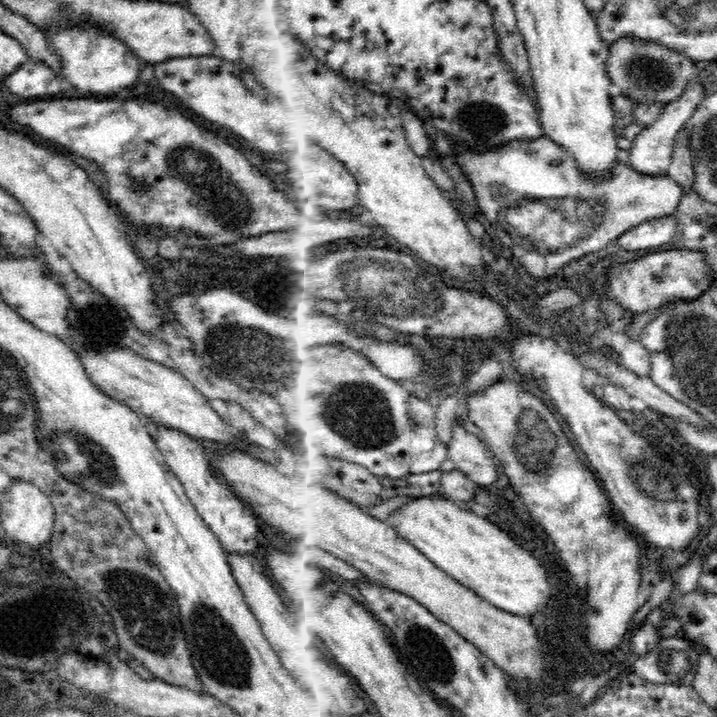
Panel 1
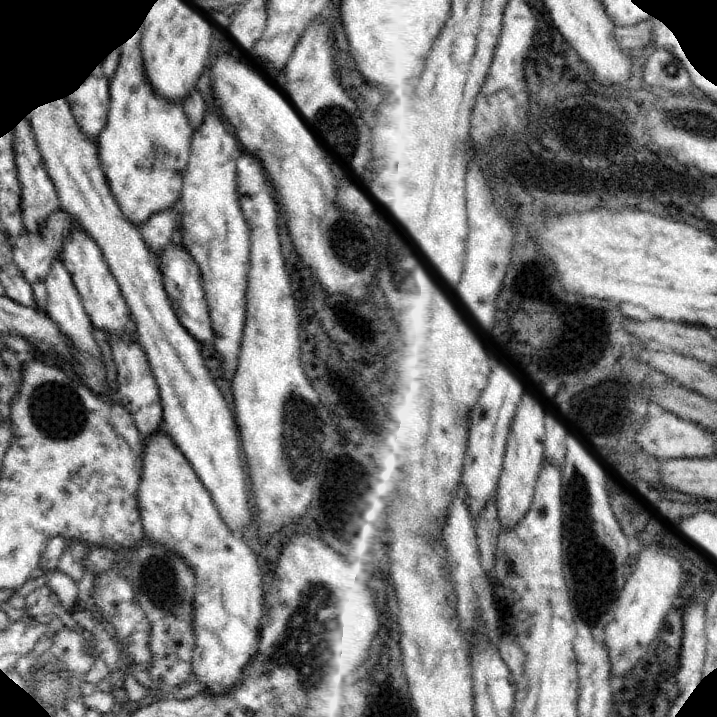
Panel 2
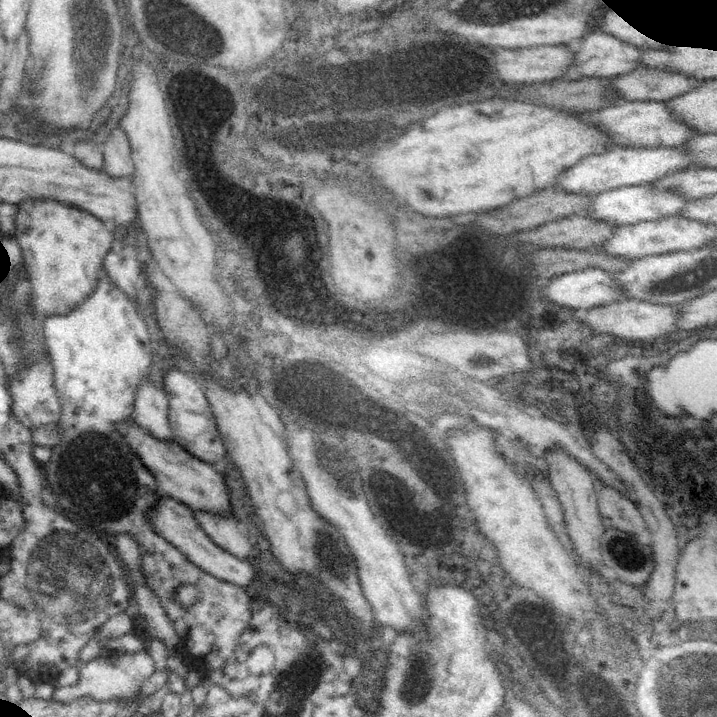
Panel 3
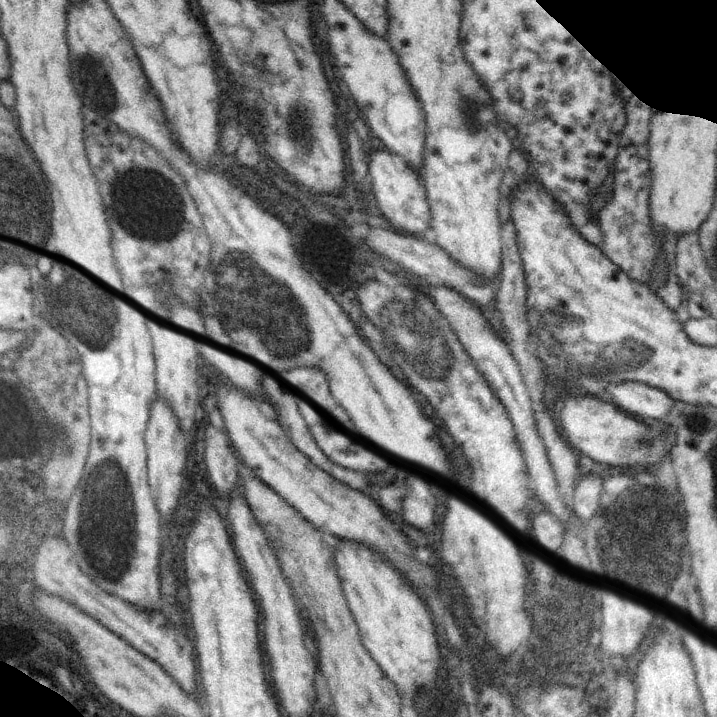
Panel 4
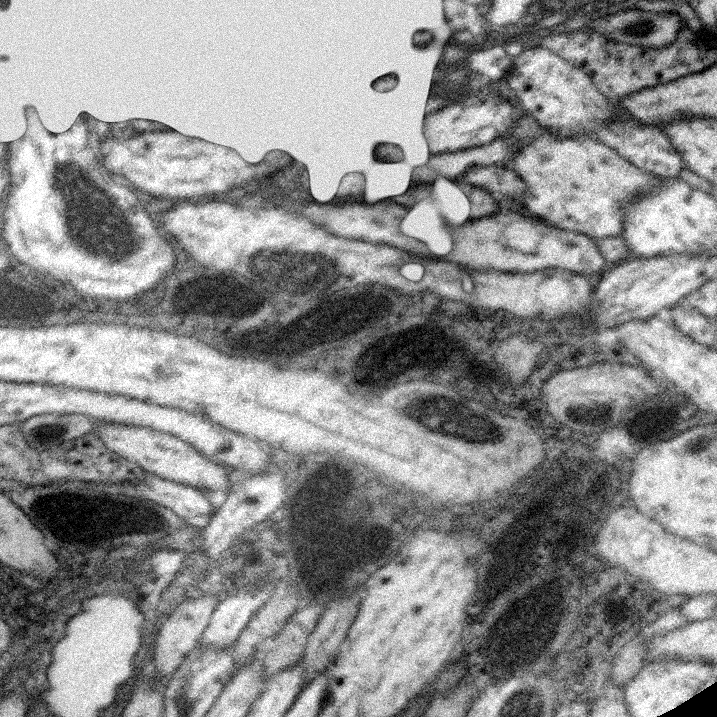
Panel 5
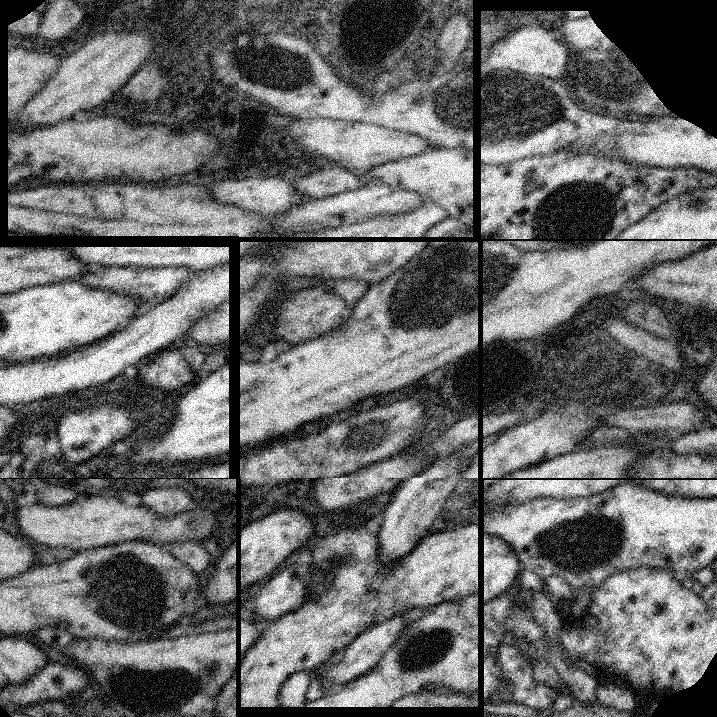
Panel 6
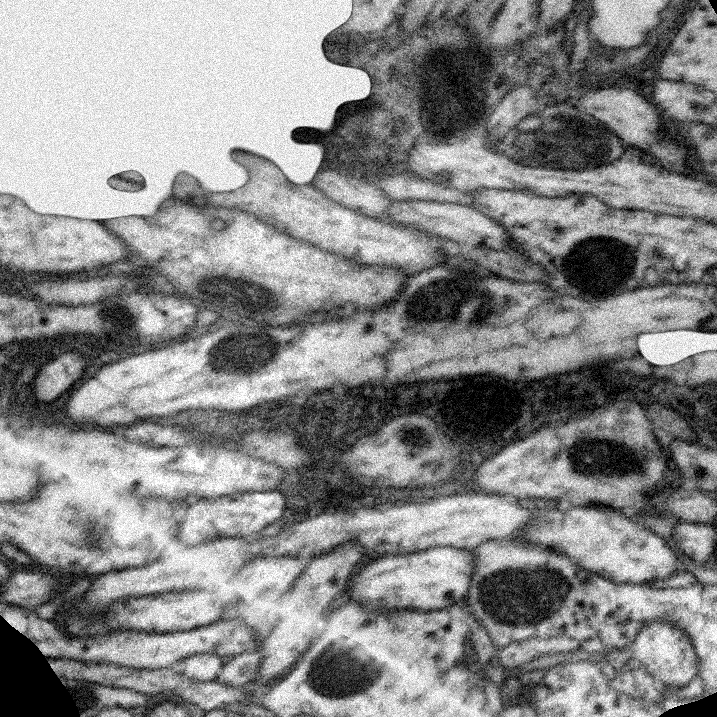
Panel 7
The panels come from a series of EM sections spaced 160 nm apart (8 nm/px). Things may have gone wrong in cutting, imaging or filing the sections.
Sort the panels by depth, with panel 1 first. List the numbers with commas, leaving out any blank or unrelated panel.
1, 4, 6, 7, 2, 5, 3

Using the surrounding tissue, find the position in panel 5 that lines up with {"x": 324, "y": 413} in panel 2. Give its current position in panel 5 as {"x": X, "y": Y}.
{"x": 312, "y": 300}

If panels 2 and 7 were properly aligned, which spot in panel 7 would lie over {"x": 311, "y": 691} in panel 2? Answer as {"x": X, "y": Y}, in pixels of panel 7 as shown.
{"x": 665, "y": 481}

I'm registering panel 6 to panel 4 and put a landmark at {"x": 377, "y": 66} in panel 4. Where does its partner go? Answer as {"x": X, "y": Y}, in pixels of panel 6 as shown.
{"x": 644, "y": 464}

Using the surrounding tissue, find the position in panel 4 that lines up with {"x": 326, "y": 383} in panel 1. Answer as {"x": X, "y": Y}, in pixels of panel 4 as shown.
{"x": 310, "y": 383}

